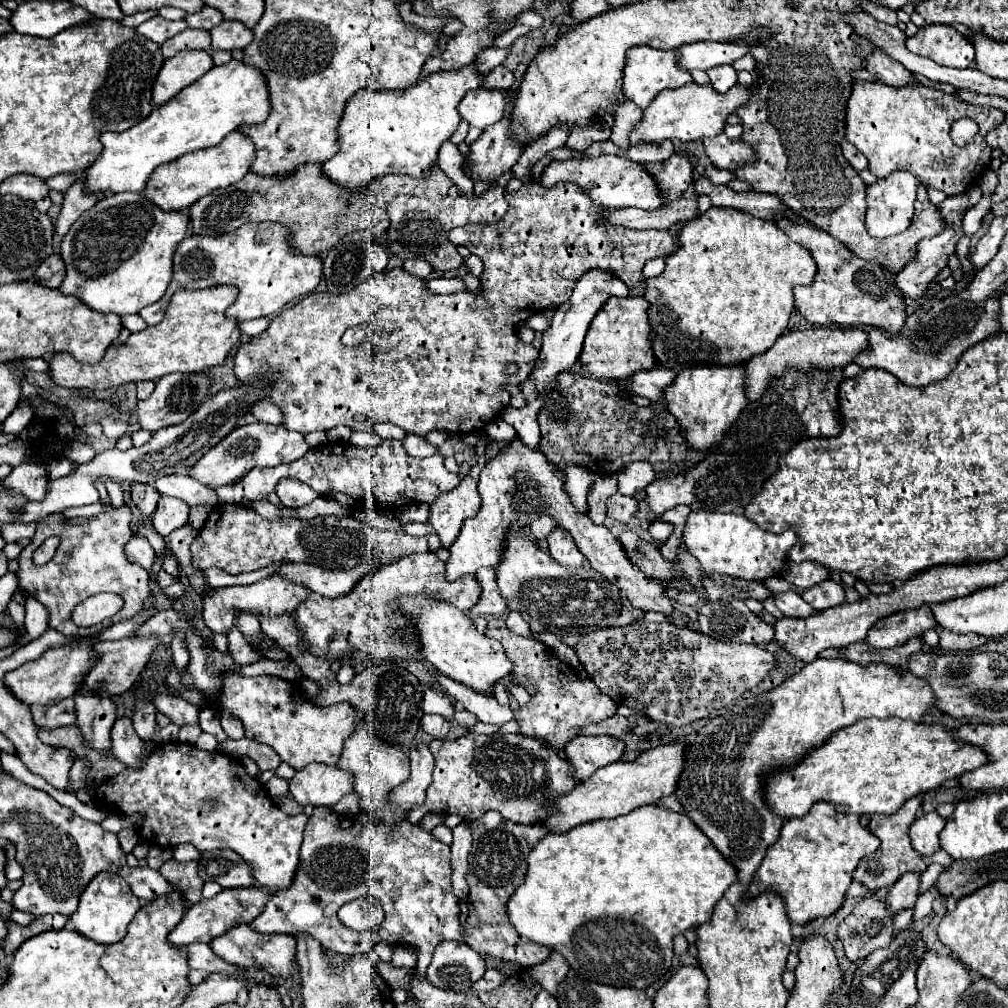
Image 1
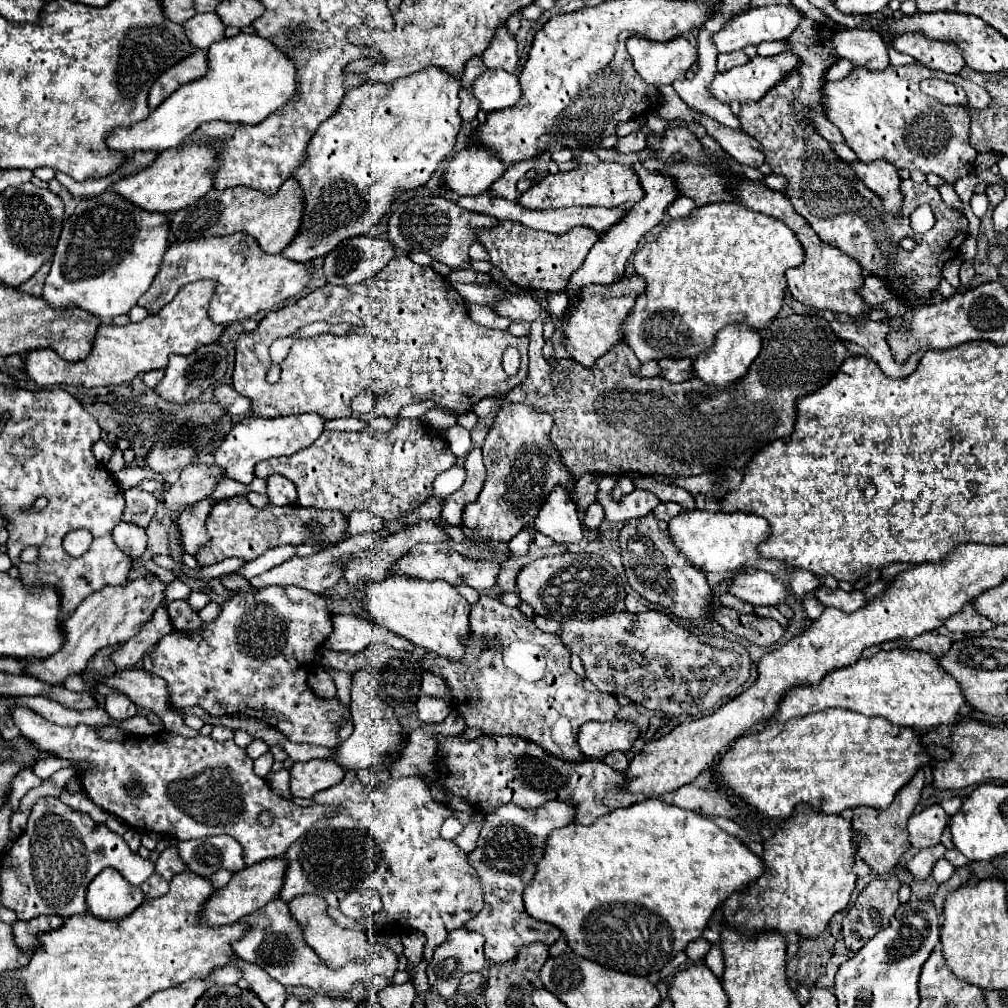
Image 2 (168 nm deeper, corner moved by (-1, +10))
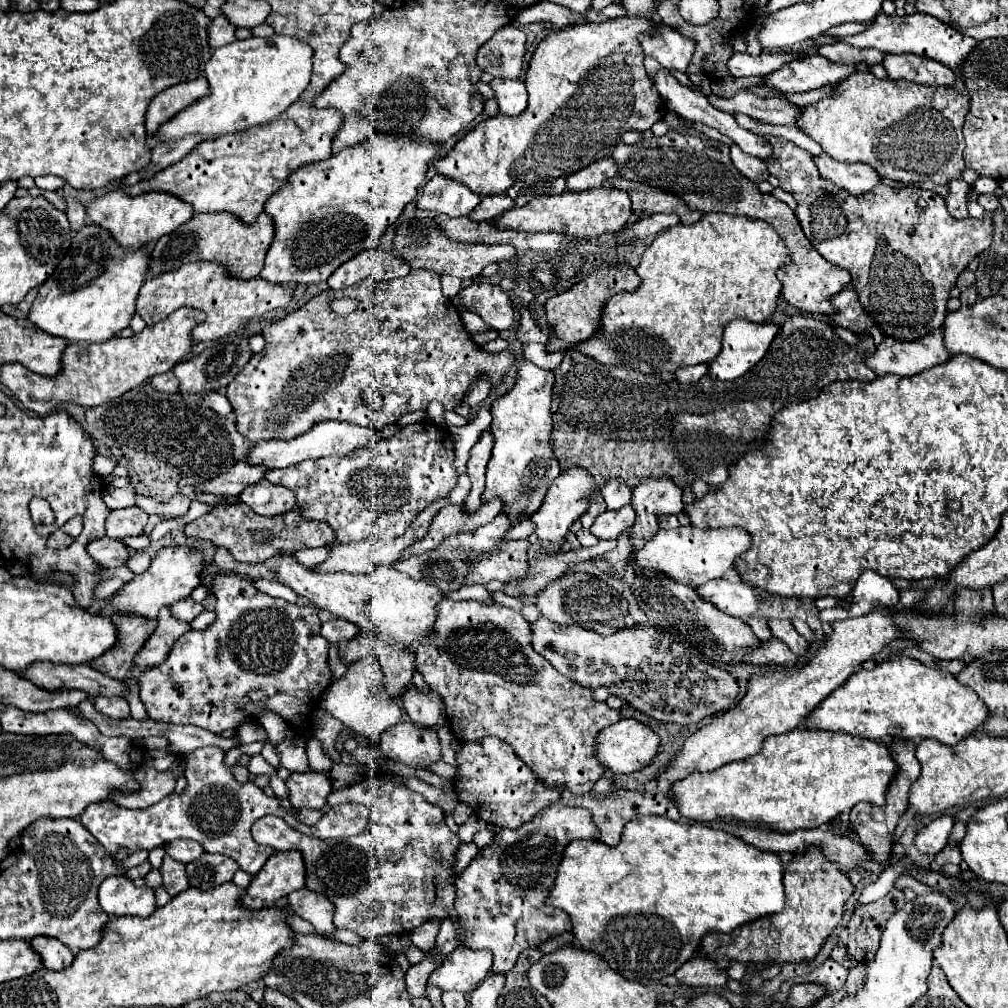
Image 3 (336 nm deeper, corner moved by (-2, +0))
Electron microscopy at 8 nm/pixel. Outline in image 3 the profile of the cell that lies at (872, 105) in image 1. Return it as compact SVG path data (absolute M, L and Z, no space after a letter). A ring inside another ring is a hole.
M855 71L849 75L849 79L835 85L827 97L819 99L815 105L803 107L797 127L817 141L829 157L845 163L867 163L883 179L887 177L903 183L933 181L947 185L951 179L961 179L961 171L965 169L965 141L961 127L965 123L967 111L969 99L957 95L951 87L921 87L907 81L877 79L871 71Z

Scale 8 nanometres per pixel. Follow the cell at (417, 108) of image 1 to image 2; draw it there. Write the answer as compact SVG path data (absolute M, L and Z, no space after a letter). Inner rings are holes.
M426 67L392 83L362 83L348 89L338 111L314 133L314 139L308 145L306 165L294 173L294 179L298 179L304 189L306 213L298 237L286 247L286 251L282 251L282 255L300 263L326 255L340 241L368 233L390 209L398 189L418 189L426 185L454 149L462 123L458 115L460 89L460 77L454 77L438 67Z

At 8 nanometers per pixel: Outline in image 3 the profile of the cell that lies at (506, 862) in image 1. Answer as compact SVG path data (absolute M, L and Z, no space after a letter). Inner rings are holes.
M559 805L549 807L519 829L499 829L493 843L479 849L471 865L455 879L455 911L467 931L461 945L489 949L493 953L493 973L505 973L515 965L521 951L571 929L569 915L545 905L545 899L553 889L563 849L575 839L597 837L599 829L593 825L591 811Z

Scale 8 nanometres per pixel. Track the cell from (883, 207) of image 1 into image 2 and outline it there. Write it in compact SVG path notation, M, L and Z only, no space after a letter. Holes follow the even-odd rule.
M874 161L874 163L850 163L854 173L864 181L864 185L874 191L882 205L884 205L884 211L890 213L892 217L900 217L902 215L902 201L904 201L904 195L900 191L900 173L898 173L898 167L888 163L888 161Z

